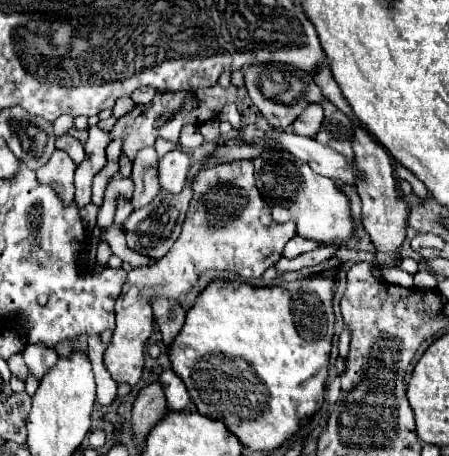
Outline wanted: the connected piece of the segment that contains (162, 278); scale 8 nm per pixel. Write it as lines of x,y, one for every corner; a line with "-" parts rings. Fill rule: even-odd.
251,160
203,168
193,182
193,202
189,204
181,236
153,266
133,268
117,300
117,324
109,348
105,350
105,368
117,386
129,384
133,388
141,378
145,346
153,332
151,296
163,294
179,300
195,286
199,274
205,270
231,272
243,280
261,278
269,266
277,264
283,246
293,236
293,222
273,222
271,210
255,186
255,168

